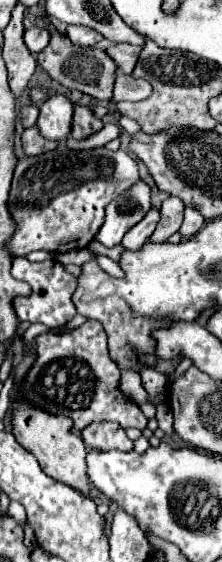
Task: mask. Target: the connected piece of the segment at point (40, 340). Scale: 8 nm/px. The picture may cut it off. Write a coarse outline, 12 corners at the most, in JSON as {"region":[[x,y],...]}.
{"region":[[98,321],[36,337],[18,397],[82,431],[144,429]]}

